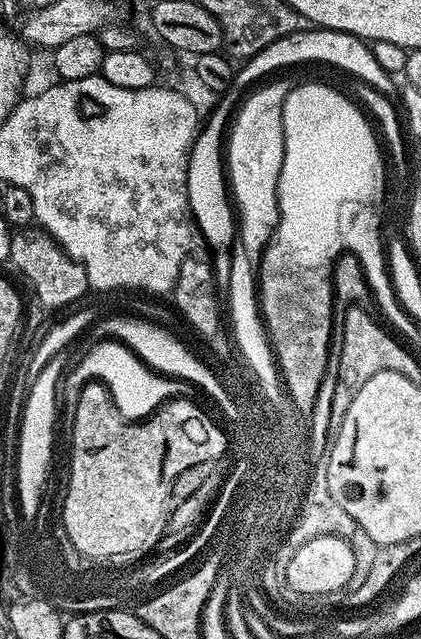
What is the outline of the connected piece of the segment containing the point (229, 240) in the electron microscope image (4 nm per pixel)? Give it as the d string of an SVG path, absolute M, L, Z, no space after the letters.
M301 28L295 34L282 36L274 40L266 48L262 48L257 54L243 63L244 66L235 71L231 86L219 95L218 104L207 115L205 124L197 133L196 140L192 144L192 152L188 155L188 199L192 216L196 219L196 229L201 239L205 238L216 249L214 257L214 269L216 271L217 287L227 287L230 280L232 245L238 238L238 222L234 217L234 206L230 201L230 187L226 181L226 158L222 153L222 143L226 138L226 127L229 125L229 115L224 115L224 110L231 111L234 103L241 97L240 92L247 91L249 86L246 80L253 84L259 83L262 60L284 60L280 48L292 48L294 68L305 62L325 62L329 68L335 68L338 64L368 64L372 66L371 80L394 80L393 75L387 74L382 68L378 68L378 60L374 60L371 45L363 38L356 38L352 34L343 34L340 30L325 30L323 28Z

